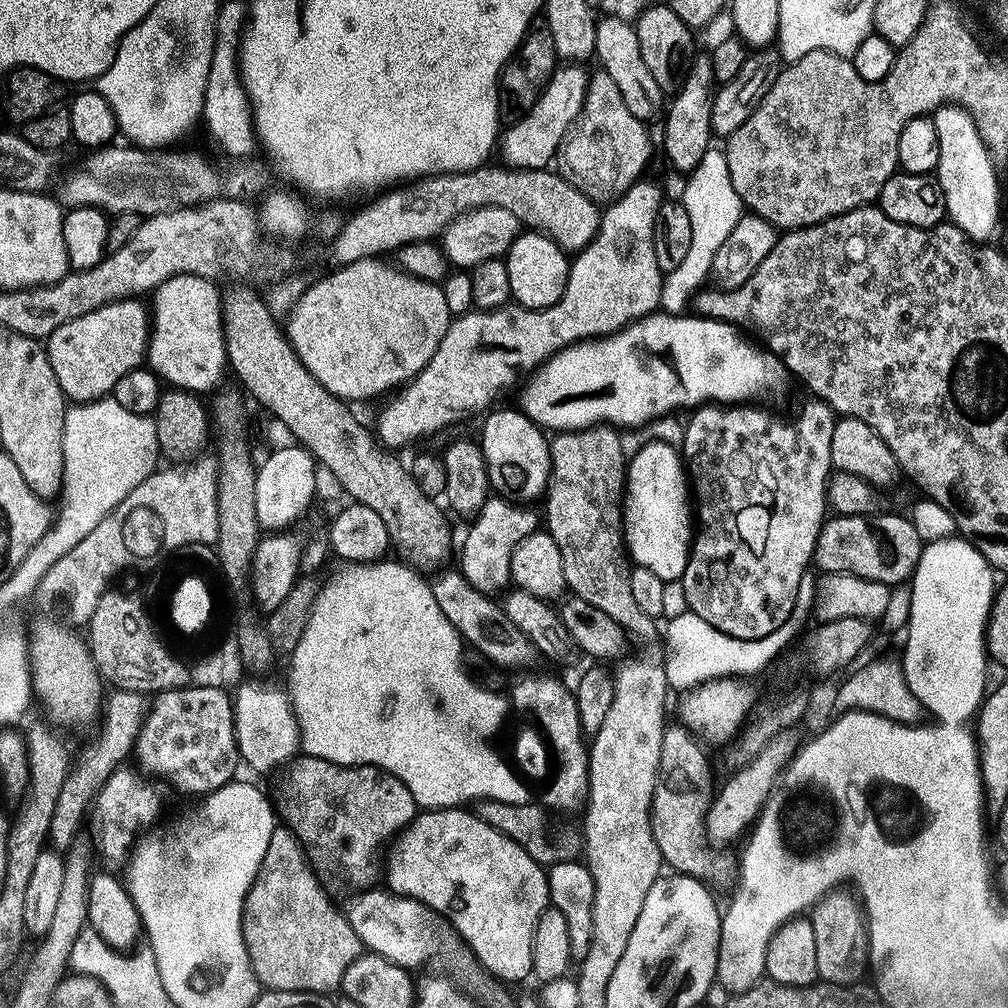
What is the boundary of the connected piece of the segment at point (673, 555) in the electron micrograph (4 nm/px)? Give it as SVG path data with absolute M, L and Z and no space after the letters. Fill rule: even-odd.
M664 450L647 452L631 468L632 477L627 477L620 502L620 538L625 561L637 573L658 578L666 586L684 579L690 551L690 492L681 465L671 459L675 460Z

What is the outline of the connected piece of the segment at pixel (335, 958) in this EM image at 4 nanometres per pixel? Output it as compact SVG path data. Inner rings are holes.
M269 831L266 846L240 899L242 942L246 946L246 954L250 954L250 962L254 962L254 970L258 970L258 978L262 978L266 986L266 991L328 1000L339 997L345 991L348 975L358 955L358 941L347 927L335 928L331 919L333 917L322 907L322 901L308 880L308 873L305 872L291 841L281 832Z

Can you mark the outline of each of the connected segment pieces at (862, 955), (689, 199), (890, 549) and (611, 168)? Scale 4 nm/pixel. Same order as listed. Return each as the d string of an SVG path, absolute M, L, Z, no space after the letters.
M828 896L814 910L811 909L810 915L820 979L834 985L859 983L866 970L868 942L864 918L855 900L850 896Z
M724 146L709 147L702 158L702 166L698 166L698 172L687 181L685 188L688 189L682 195L682 203L686 206L686 214L690 214L690 226L694 226L694 242L690 242L690 254L686 254L686 262L682 262L678 276L689 282L715 269L718 250L722 250L722 242L726 242L726 234L730 234L730 226L734 226L734 218L738 218L746 197L734 178L728 149Z
M835 514L825 515L819 523L812 543L808 567L814 572L849 572L863 576L878 576L893 582L904 571L911 569L918 551L917 537L907 523L900 524L888 514Z
M597 58L583 69L582 88L578 90L574 103L571 105L560 140L556 144L554 154L550 158L547 170L552 172L571 189L578 190L586 198L596 204L615 206L627 199L636 183L641 183L646 166L651 162L654 149L648 141L649 129L630 118L630 110L624 108L622 94L618 90L618 82L614 82L614 74L610 74L607 63Z

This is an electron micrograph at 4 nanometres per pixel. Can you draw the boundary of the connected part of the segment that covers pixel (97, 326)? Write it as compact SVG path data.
M107 306L66 321L42 340L50 374L58 382L65 405L87 406L115 393L118 382L138 364L138 320L124 308Z

